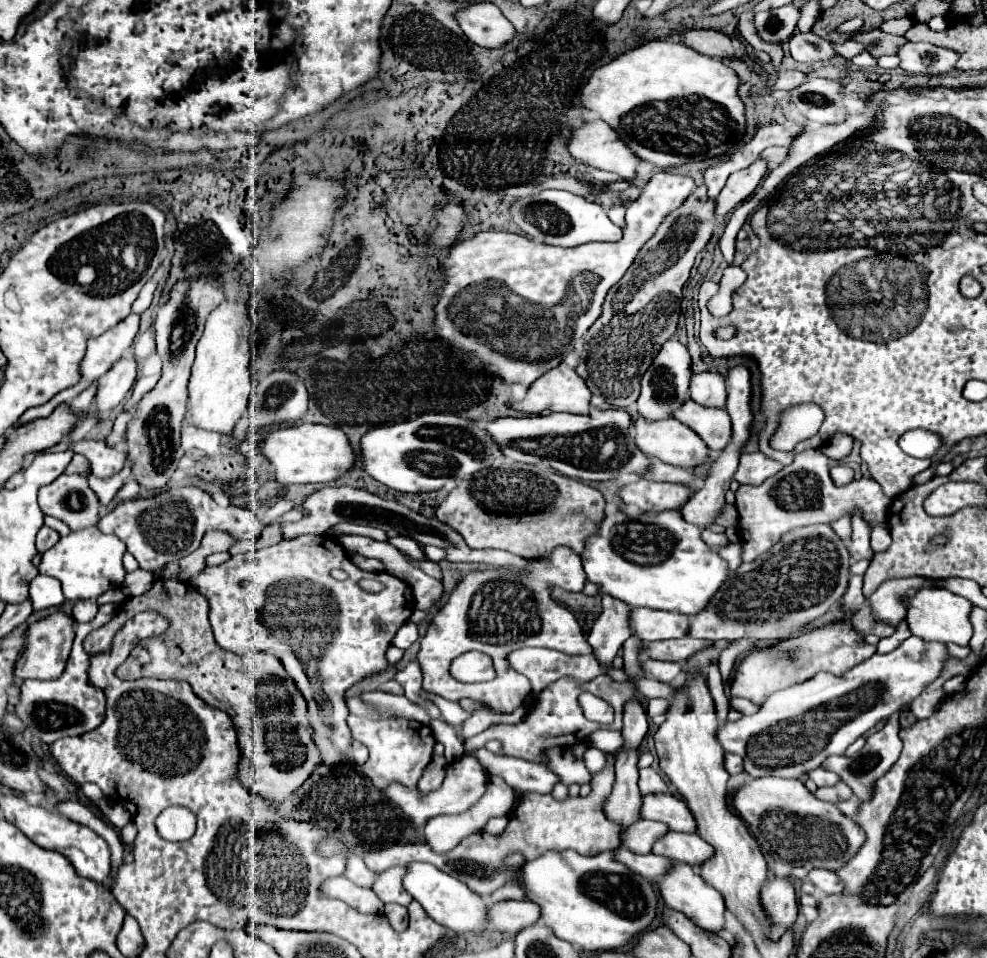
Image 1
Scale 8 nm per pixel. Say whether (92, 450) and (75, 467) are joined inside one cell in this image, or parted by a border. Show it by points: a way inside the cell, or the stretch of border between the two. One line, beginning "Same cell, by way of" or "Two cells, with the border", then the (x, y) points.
Two cells, with the border (75, 454), (84, 455), (84, 457), (86, 457), (86, 459), (88, 459), (88, 461), (90, 462), (91, 468)

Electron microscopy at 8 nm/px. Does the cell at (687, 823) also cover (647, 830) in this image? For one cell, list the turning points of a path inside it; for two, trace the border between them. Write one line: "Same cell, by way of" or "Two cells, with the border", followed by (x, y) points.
Two cells, with the border (641, 819), (661, 821), (662, 823), (666, 823), (666, 825), (669, 827), (669, 830)

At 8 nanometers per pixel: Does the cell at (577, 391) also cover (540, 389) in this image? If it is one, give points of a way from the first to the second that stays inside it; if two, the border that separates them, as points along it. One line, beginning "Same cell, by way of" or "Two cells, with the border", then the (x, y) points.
Same cell, by way of (558, 391)

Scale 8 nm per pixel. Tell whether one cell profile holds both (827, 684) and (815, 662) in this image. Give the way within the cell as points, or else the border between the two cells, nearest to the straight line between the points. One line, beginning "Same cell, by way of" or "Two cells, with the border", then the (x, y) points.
Two cells, with the border (759, 706), (762, 706), (762, 703), (765, 703), (766, 699), (774, 693), (804, 683), (804, 681), (809, 681), (818, 673), (844, 674), (877, 652)

